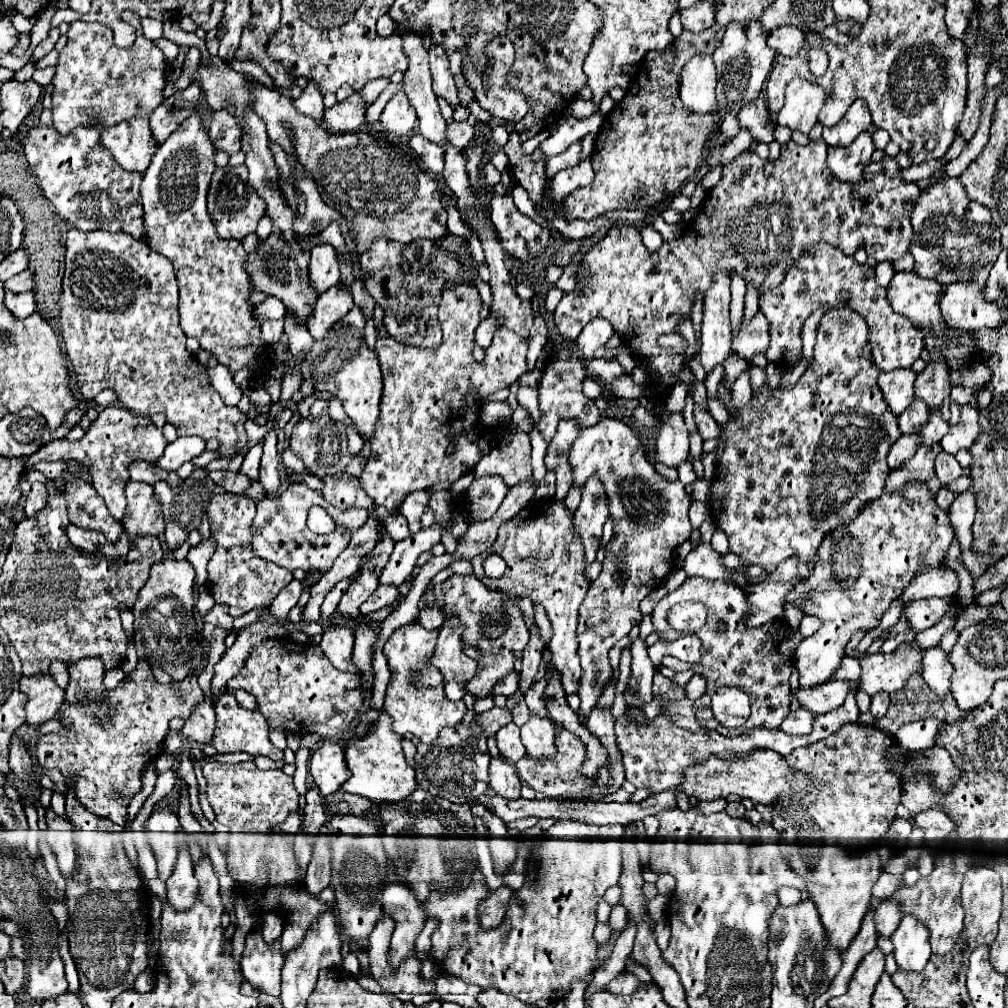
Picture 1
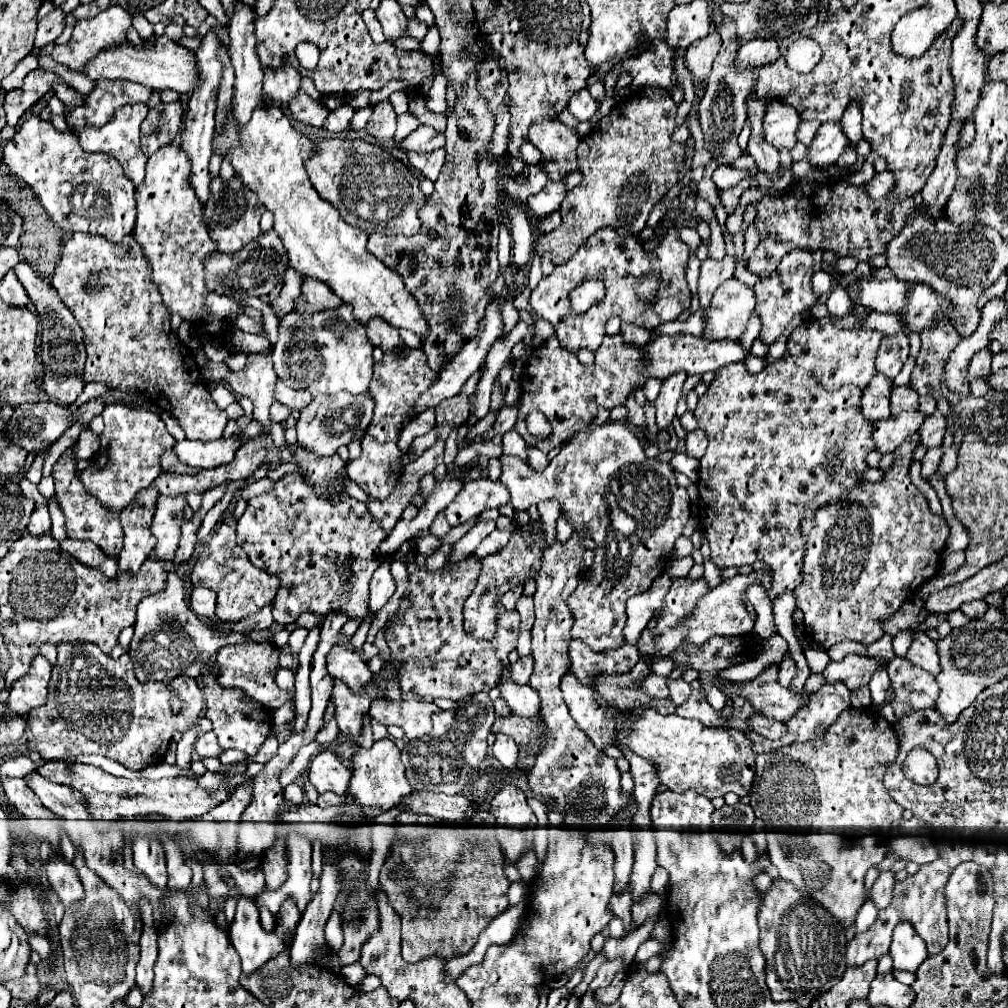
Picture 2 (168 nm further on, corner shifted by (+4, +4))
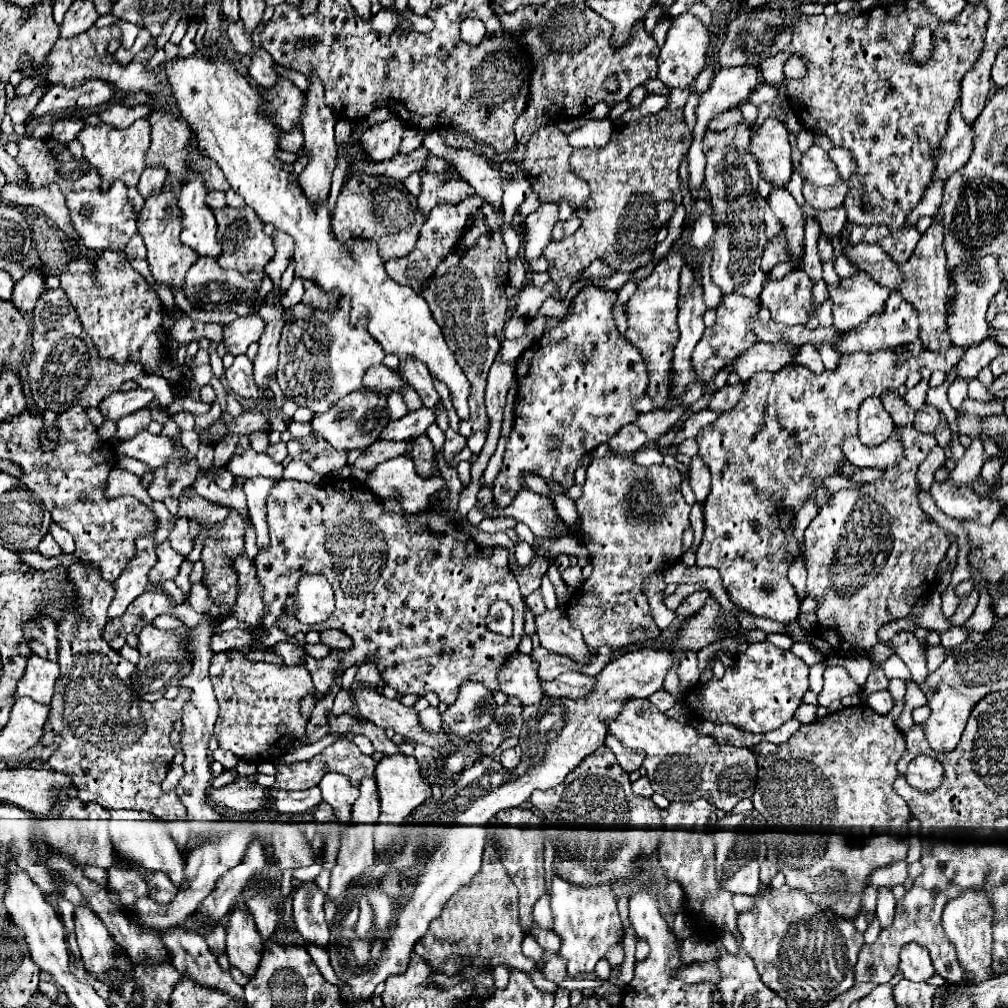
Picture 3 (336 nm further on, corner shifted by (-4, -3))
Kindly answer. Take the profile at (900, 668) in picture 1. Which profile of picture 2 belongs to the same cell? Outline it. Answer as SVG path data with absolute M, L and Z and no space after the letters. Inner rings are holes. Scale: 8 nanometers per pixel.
M846 655L842 661L830 661L828 667L824 669L824 675L828 683L842 681L850 689L868 685L872 675L882 669L884 665L874 659L874 657L864 657L864 655Z

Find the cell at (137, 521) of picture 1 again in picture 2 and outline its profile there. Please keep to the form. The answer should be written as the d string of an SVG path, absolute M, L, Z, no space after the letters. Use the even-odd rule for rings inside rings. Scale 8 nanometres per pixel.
M155 487L141 490L135 501L120 511L120 521L124 529L124 549L118 559L120 571L130 569L138 571L142 561L152 555L156 545L156 537L150 531L152 515L154 515L160 492Z

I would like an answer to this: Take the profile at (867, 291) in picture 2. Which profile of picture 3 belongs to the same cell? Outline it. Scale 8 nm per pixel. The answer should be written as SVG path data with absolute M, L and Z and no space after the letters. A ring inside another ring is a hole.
M864 272L840 280L838 286L828 286L828 296L834 302L834 326L838 330L856 328L874 312L882 312L888 298L888 288L870 280Z

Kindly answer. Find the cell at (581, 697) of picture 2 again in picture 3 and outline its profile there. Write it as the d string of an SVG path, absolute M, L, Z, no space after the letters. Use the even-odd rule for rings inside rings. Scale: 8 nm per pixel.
M606 736L606 746L616 754L618 764L620 764L628 774L634 772L634 770L638 770L638 768L642 768L642 762L644 762L644 758L646 758L646 754L644 754L642 750L630 750L630 748L622 746L622 744L616 740L616 736Z

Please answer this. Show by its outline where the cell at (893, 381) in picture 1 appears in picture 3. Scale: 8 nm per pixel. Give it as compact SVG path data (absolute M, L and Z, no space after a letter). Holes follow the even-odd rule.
M872 396L862 402L860 414L858 414L858 434L862 444L878 446L894 432L894 428L896 426L890 414L884 410L880 398Z

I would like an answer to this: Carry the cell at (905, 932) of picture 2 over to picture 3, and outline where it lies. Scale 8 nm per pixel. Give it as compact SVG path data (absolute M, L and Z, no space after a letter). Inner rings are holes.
M906 944L906 948L902 948L898 968L904 974L904 978L912 980L912 982L930 980L936 974L930 954L926 952L926 948L922 948L918 944Z

